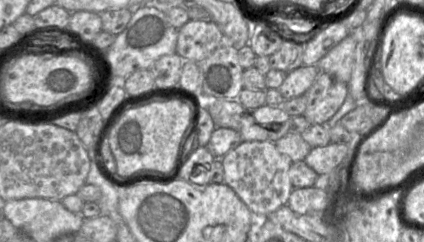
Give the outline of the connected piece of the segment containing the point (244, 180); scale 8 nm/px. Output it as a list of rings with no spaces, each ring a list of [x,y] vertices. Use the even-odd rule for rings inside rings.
[[[242,141],[228,151],[221,162],[224,169],[224,182],[248,206],[256,218],[266,218],[268,214],[287,205],[294,187],[289,178],[292,161],[281,154],[274,142]]]

